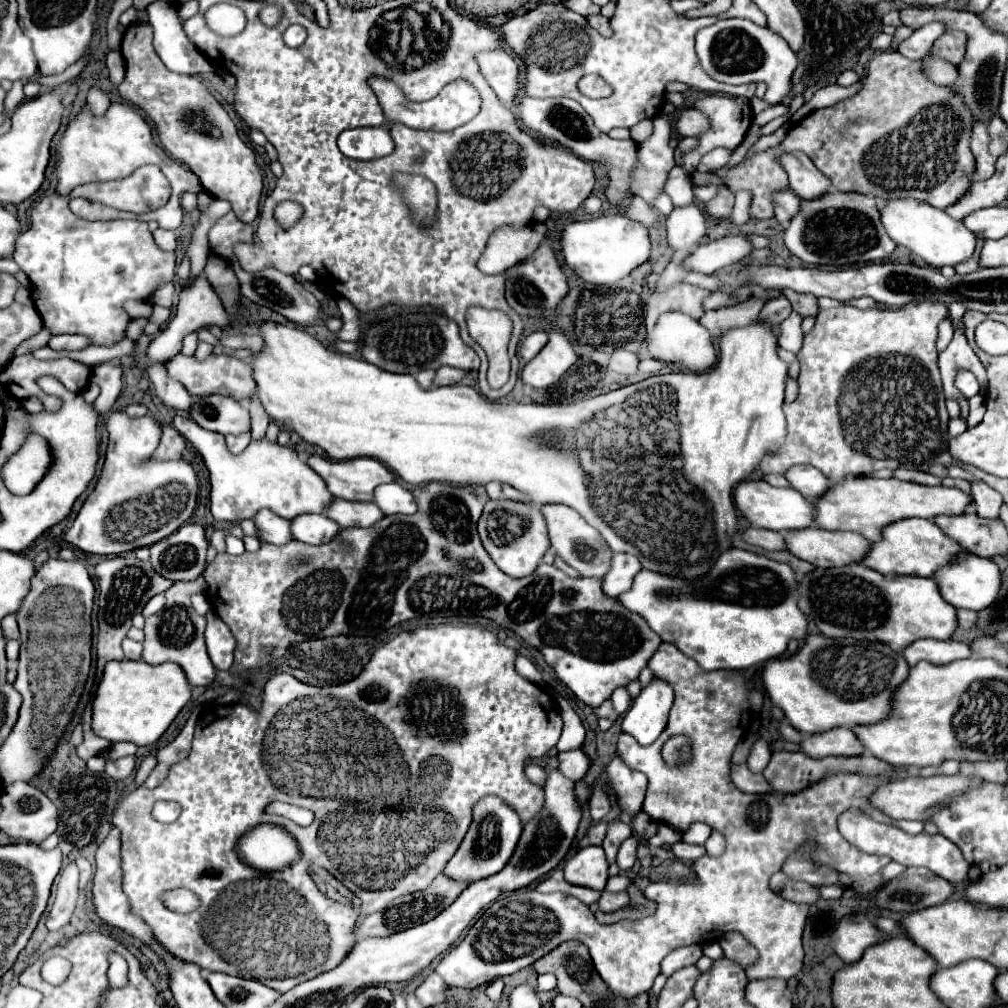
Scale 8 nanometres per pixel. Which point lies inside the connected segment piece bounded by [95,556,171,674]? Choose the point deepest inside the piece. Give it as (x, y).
(125, 584)

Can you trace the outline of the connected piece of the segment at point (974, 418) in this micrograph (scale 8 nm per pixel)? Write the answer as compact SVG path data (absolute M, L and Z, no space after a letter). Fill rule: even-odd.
M981 394L973 396L969 400L971 408L969 408L969 418L967 418L967 424L969 426L977 426L981 420L983 420L983 414L985 414L985 398Z

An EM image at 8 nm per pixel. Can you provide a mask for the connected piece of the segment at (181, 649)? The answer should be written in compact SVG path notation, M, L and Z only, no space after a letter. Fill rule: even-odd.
M205 580L199 582L175 582L167 592L167 604L161 612L145 620L145 640L143 640L143 660L147 664L165 664L175 662L187 674L191 686L209 686L215 678L215 668L205 650L205 618L199 616L191 606L191 594L195 588L201 588Z

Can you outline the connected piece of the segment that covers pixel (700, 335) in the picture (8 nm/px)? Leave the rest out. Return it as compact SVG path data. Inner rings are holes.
M665 312L659 316L653 330L647 330L645 334L645 346L647 352L661 362L683 362L693 372L703 372L715 362L715 348L711 344L709 332L691 316L679 314L679 312Z

